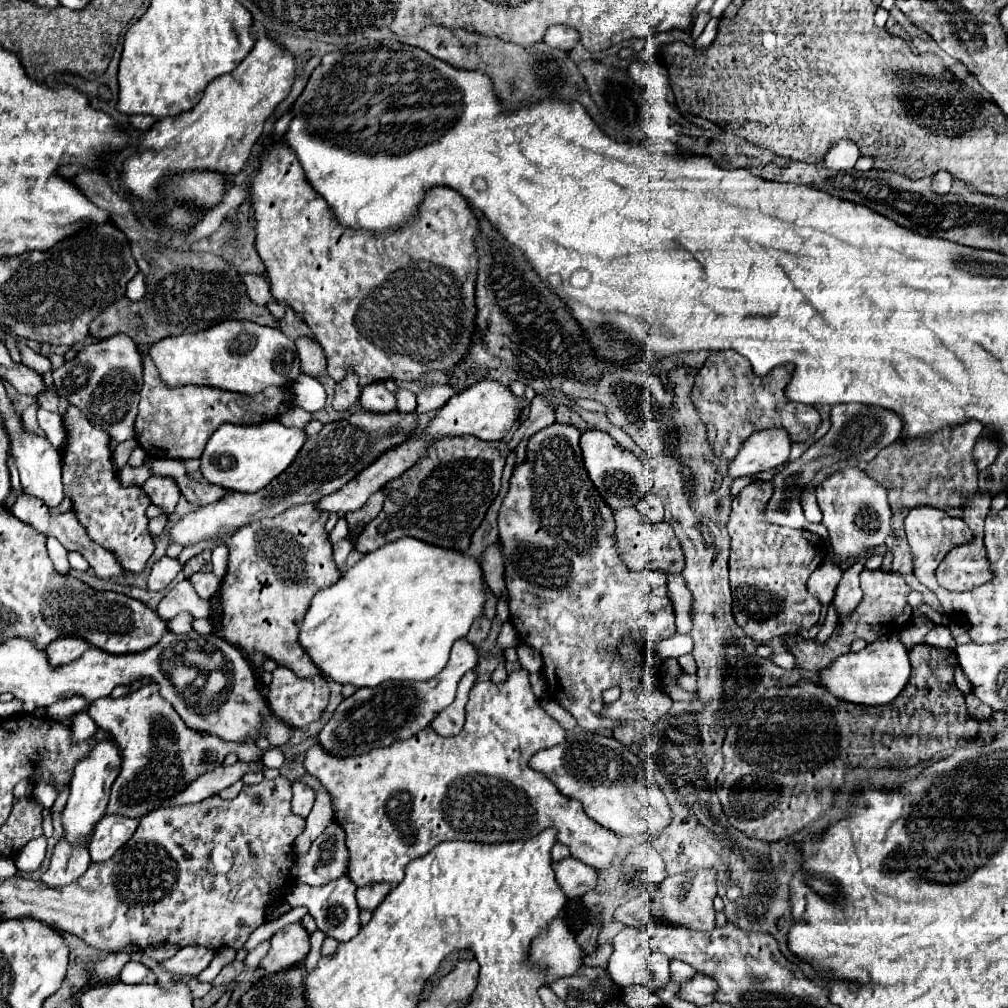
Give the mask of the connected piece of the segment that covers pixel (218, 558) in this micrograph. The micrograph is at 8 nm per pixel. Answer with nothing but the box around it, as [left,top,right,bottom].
[213,544,227,578]

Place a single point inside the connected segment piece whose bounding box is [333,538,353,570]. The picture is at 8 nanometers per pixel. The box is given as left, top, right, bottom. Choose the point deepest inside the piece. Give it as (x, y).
(343, 547)

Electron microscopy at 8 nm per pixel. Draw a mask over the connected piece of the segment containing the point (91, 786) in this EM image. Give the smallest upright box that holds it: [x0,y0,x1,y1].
[63,738,121,842]

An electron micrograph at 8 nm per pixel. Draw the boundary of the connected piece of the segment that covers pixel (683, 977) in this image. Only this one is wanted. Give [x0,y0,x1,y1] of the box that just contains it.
[671,960,695,984]

